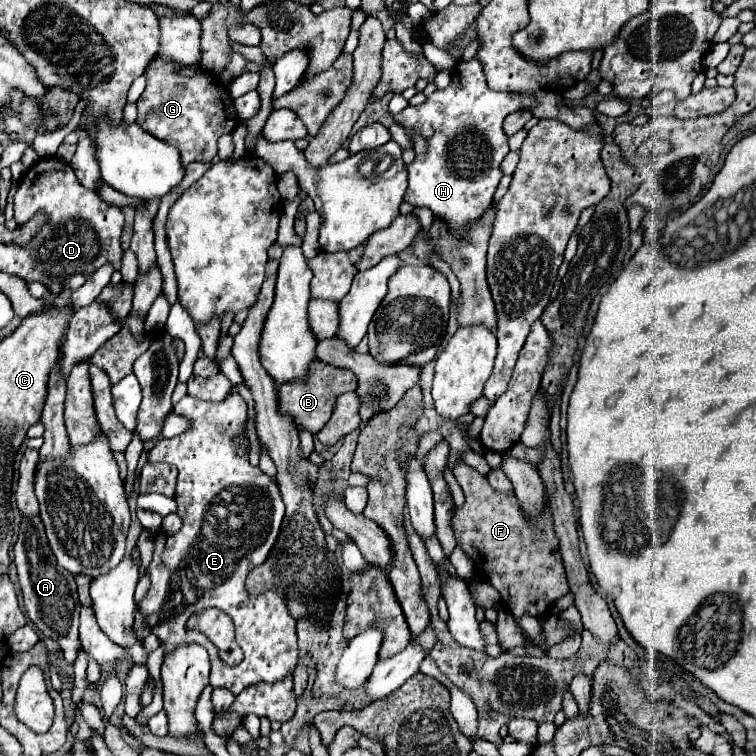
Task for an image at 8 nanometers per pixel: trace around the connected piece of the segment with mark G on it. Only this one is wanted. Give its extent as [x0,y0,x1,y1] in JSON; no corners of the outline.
[136,56,240,166]

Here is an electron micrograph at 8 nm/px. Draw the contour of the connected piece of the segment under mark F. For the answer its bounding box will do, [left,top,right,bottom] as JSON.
[452,462,570,620]

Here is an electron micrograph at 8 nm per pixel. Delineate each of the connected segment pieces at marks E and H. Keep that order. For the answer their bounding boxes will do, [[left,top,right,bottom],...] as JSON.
[[138,392,298,694],[394,58,536,236]]

